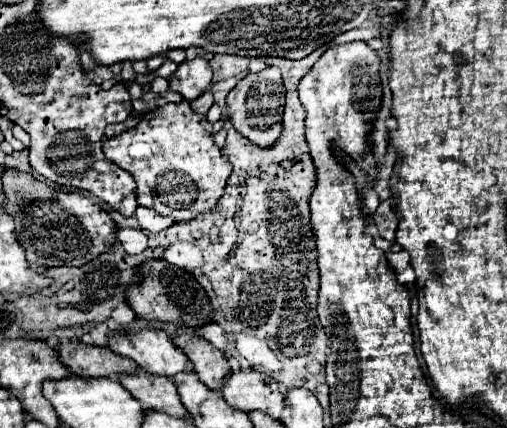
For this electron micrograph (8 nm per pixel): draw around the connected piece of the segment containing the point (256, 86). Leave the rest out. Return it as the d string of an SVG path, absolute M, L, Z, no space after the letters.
M267 67L259 73L245 75L227 95L229 123L245 135L253 145L271 147L281 137L281 107L285 105L285 87L281 83L281 71Z

